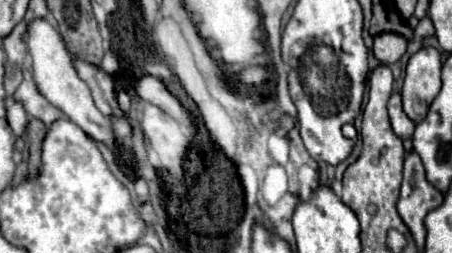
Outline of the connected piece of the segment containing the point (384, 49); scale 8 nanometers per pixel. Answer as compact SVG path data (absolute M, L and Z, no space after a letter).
M379 34L374 37L373 54L384 65L396 63L407 50L407 44L389 44L389 34Z

